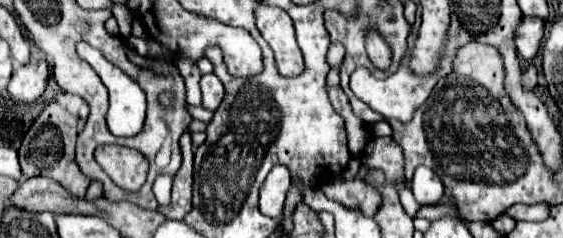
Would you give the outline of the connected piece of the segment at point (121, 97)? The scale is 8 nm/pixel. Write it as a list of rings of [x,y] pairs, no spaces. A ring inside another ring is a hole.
[[[77,43],[77,53],[83,61],[87,61],[95,73],[101,77],[103,85],[109,89],[109,113],[107,113],[107,127],[113,135],[117,137],[135,137],[139,133],[139,129],[143,129],[143,123],[145,123],[145,109],[147,109],[147,103],[145,103],[145,91],[127,75],[123,73],[119,67],[115,67],[111,61],[105,59],[105,55],[91,47],[89,43]]]

